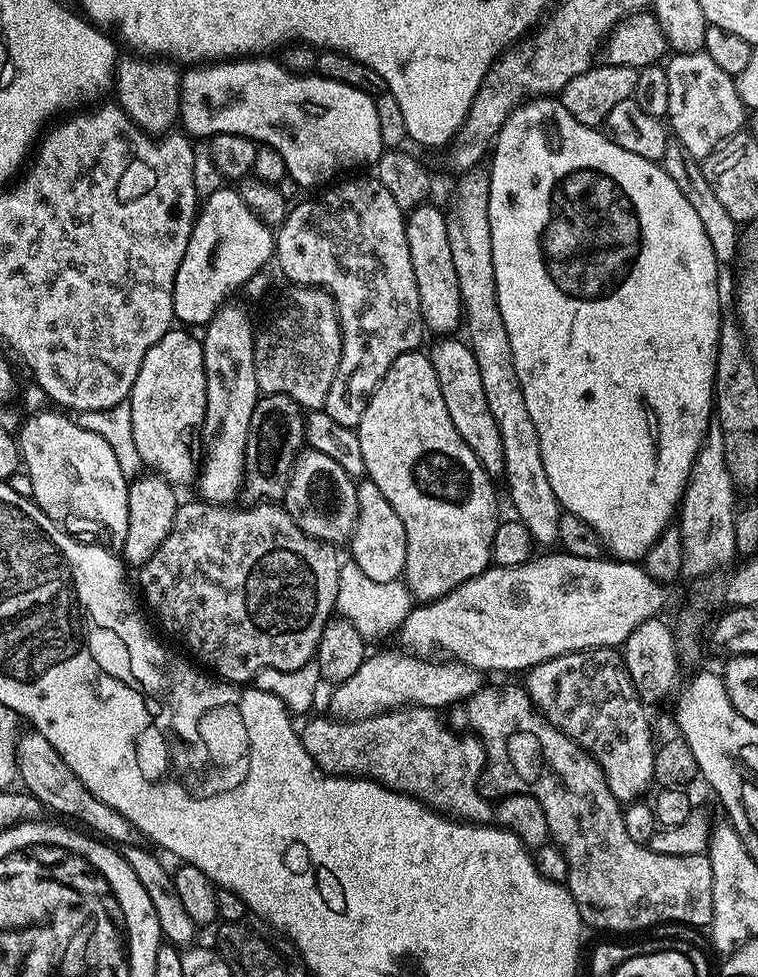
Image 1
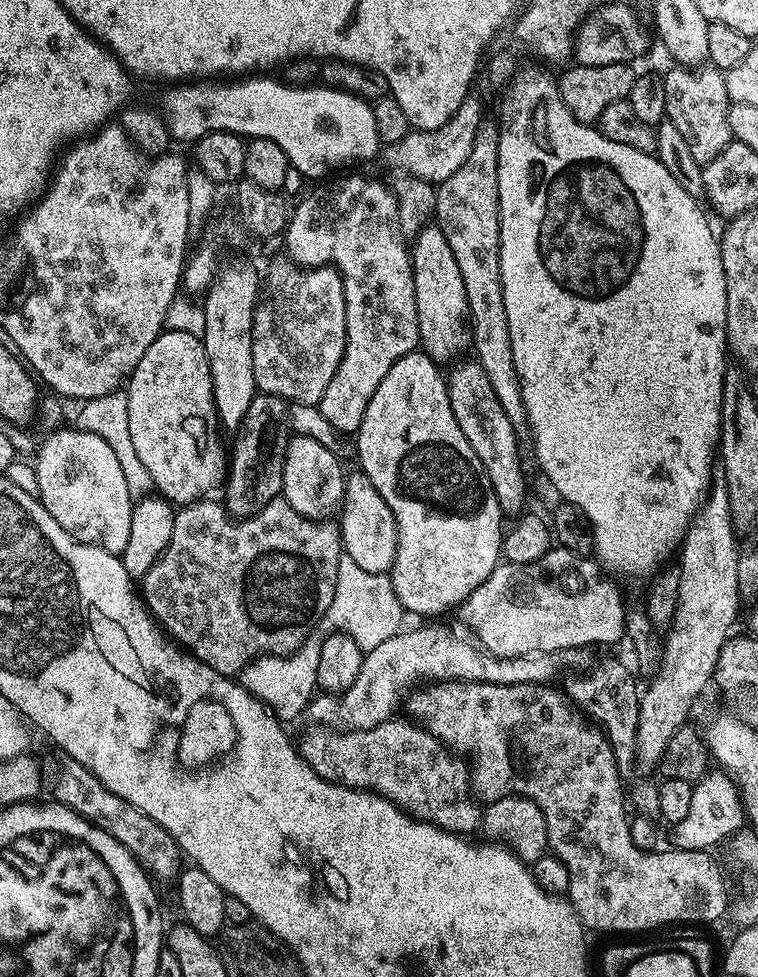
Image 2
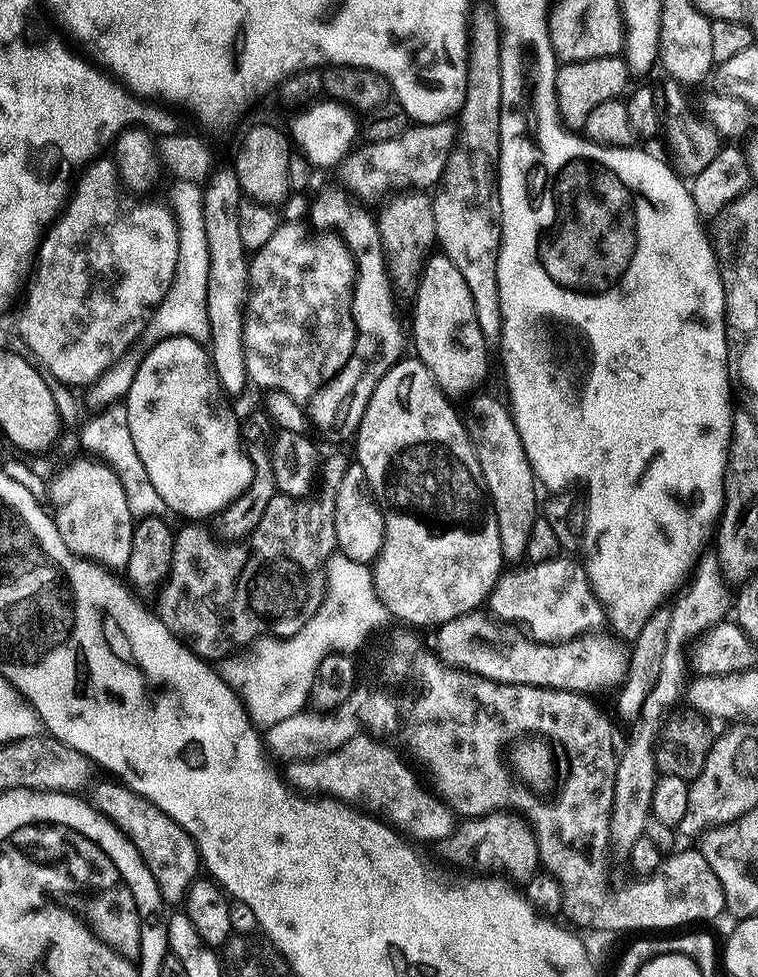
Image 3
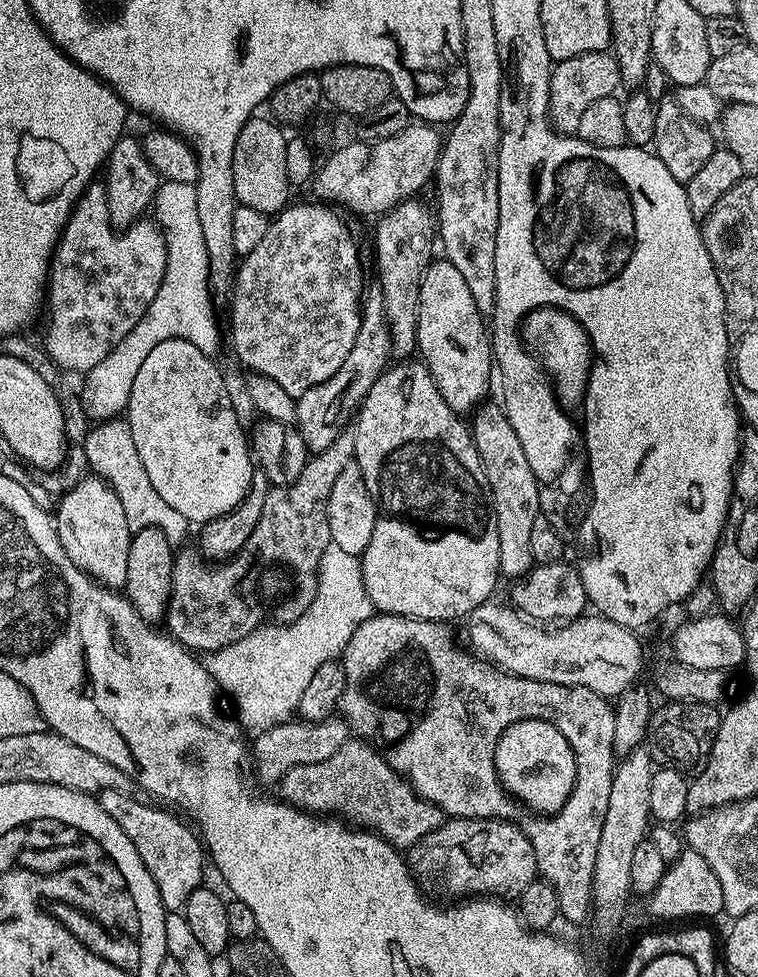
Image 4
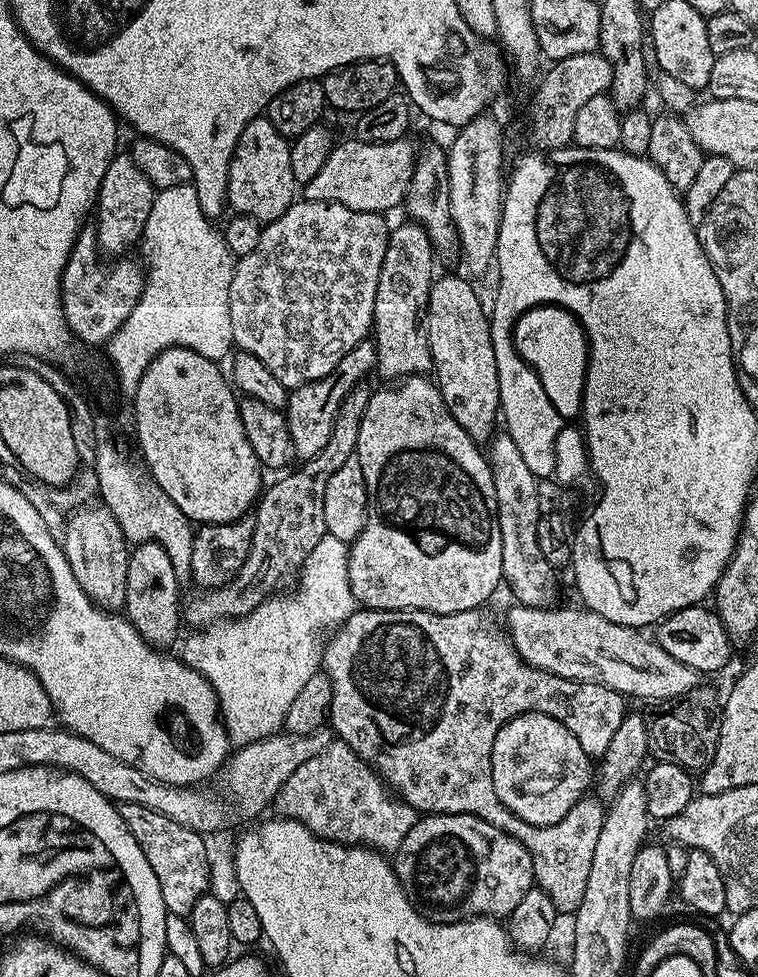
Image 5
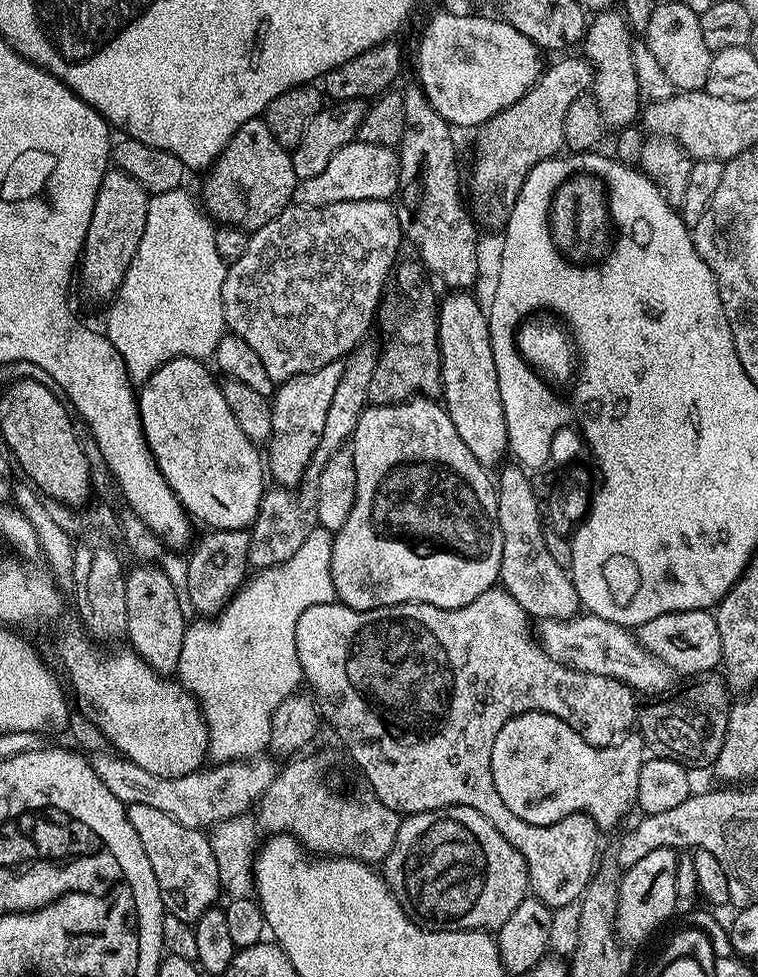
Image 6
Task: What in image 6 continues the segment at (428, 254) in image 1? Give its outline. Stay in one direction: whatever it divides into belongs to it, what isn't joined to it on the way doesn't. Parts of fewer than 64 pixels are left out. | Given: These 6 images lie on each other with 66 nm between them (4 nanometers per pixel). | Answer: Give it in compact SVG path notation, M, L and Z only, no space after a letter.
M456 290L439 301L436 313L438 326L438 346L440 347L440 390L442 403L448 409L450 422L454 422L454 430L458 430L458 438L466 442L466 447L482 467L492 470L501 463L504 452L509 451L508 431L506 430L506 414L502 410L502 394L498 390L498 369L494 366L494 350L490 346L490 330L488 329L487 311L468 296L467 291Z

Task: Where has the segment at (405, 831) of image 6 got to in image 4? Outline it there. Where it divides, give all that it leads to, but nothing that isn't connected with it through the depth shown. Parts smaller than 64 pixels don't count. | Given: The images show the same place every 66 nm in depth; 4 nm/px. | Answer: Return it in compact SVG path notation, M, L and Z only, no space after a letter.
M455 818L445 819L438 830L434 830L426 838L422 838L416 844L411 845L407 849L406 859L409 868L412 869L412 875L416 877L421 889L425 893L433 892L436 896L456 896L452 898L476 898L481 894L491 894L496 898L519 898L526 890L526 886L530 886L538 878L536 871L536 859L534 858L534 846L530 846L530 838L526 838L526 834L522 834L522 830L518 830L518 826L514 826L505 820L458 820Z

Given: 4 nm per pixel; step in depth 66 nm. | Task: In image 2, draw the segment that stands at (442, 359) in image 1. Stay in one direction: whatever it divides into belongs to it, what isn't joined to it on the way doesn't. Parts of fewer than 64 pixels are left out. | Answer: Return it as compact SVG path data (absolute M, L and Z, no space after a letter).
M460 358L448 370L446 383L450 410L454 410L454 418L458 418L458 426L462 434L466 434L466 442L470 442L470 450L474 450L474 454L478 454L478 462L482 462L490 486L498 498L500 511L508 518L519 517L526 508L524 499L528 496L528 488L524 482L524 468L520 465L520 446L516 442L518 430L498 406L494 390L478 361Z

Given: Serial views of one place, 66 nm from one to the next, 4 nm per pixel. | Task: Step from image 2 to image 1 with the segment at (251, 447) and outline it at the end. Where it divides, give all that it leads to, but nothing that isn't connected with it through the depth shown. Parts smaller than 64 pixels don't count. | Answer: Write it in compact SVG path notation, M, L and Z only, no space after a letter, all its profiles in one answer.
M286 394L261 395L250 417L250 434L246 438L243 499L260 502L265 498L282 498L286 494L288 475L305 447L305 409Z

